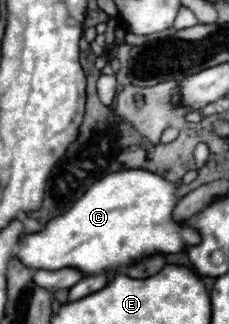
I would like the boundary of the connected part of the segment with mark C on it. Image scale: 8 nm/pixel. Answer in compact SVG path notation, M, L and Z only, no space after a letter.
M128 169L128 171L110 173L102 177L100 181L96 181L78 201L74 201L70 211L54 217L40 233L24 235L20 251L18 251L18 259L30 269L56 271L62 267L76 267L86 275L96 275L108 269L116 271L122 265L148 257L154 251L178 253L188 245L200 243L200 235L194 229L190 229L186 223L172 221L172 209L176 203L178 203L176 187L156 173L150 173L144 169Z

